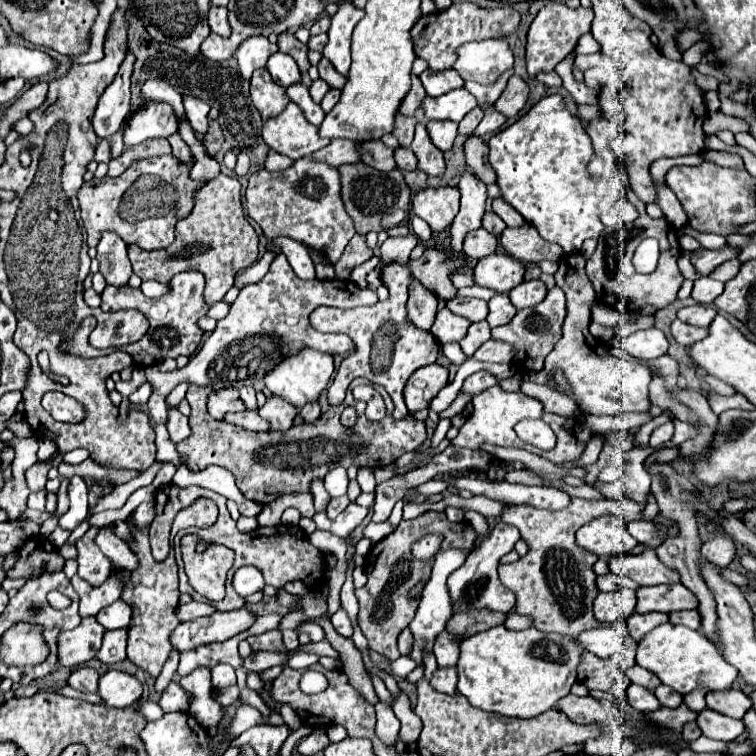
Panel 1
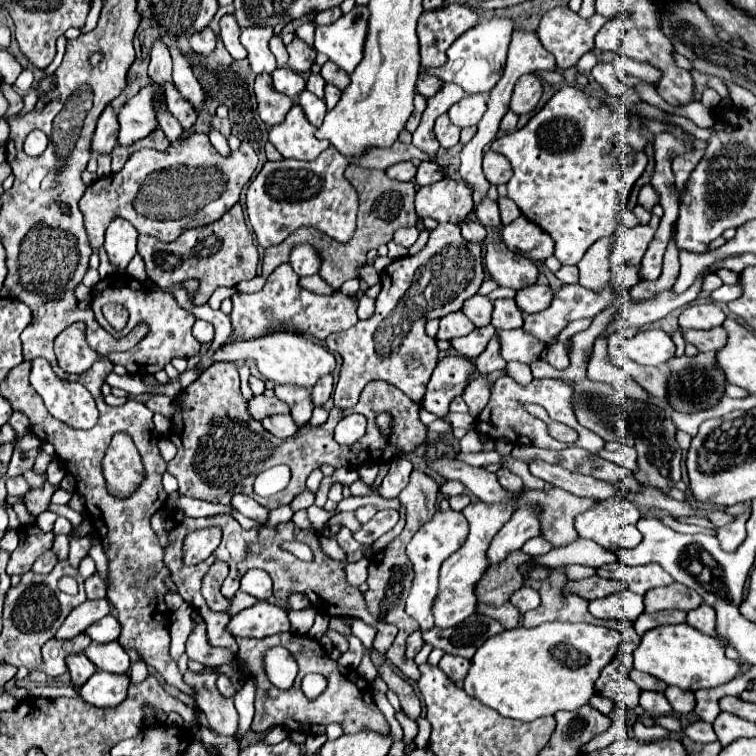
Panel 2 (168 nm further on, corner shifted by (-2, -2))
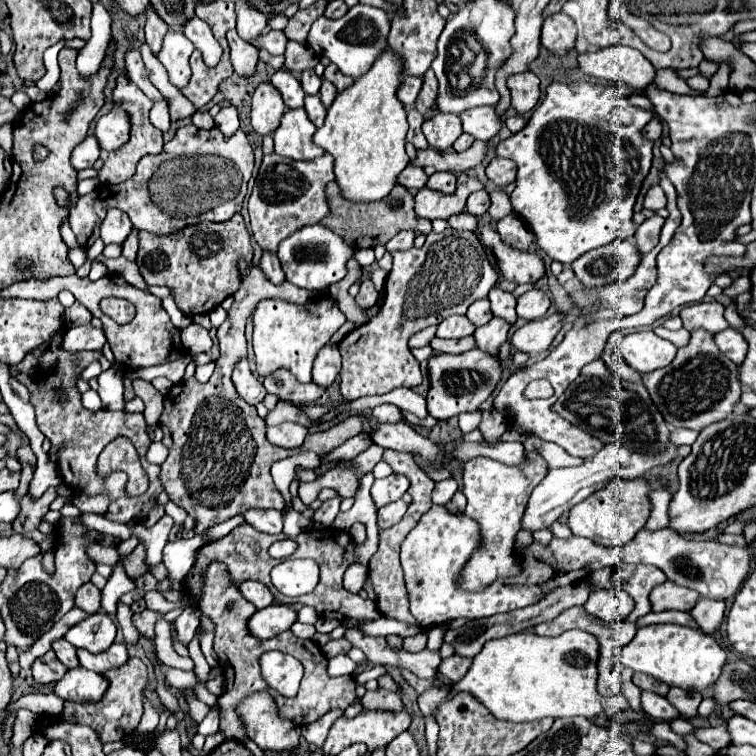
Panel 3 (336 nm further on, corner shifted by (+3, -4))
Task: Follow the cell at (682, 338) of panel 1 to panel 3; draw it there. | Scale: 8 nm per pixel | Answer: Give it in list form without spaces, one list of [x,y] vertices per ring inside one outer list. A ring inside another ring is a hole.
[[[725,329],[721,333],[715,335],[717,347],[737,365],[743,363],[745,355],[747,355],[747,339],[743,337],[743,333],[739,333],[737,329]]]

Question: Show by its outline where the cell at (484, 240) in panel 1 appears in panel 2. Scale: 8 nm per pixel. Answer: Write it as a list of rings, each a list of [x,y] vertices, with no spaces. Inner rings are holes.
[[[474,219],[464,221],[460,227],[462,227],[462,237],[464,237],[466,241],[482,243],[482,241],[486,239],[486,229],[484,229],[484,225],[480,225],[480,223],[474,221]]]

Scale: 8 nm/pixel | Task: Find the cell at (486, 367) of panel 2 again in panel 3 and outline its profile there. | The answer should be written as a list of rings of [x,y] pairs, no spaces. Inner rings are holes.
[[[493,317],[489,323],[485,323],[483,327],[477,327],[473,337],[477,341],[477,347],[497,355],[499,353],[499,345],[503,341],[507,341],[507,331],[509,331],[509,323],[501,317]]]

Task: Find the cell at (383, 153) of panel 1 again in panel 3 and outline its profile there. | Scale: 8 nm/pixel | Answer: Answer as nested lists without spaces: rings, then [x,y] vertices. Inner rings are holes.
[[[407,165],[403,169],[403,175],[399,175],[399,183],[407,189],[415,187],[415,189],[423,189],[427,185],[427,175],[423,171],[423,167],[417,167],[417,165]]]

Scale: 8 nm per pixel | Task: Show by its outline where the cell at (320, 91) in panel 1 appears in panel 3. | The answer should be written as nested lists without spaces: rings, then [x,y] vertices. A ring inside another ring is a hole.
[[[307,69],[307,71],[303,71],[303,75],[301,75],[301,85],[303,85],[305,93],[317,95],[317,93],[319,93],[319,87],[321,87],[321,77],[317,77],[313,69]]]

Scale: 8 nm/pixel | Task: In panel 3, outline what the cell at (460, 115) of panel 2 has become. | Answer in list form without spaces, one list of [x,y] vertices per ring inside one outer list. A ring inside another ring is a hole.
[[[475,107],[461,115],[463,131],[479,141],[489,141],[501,131],[501,117],[493,107]]]

